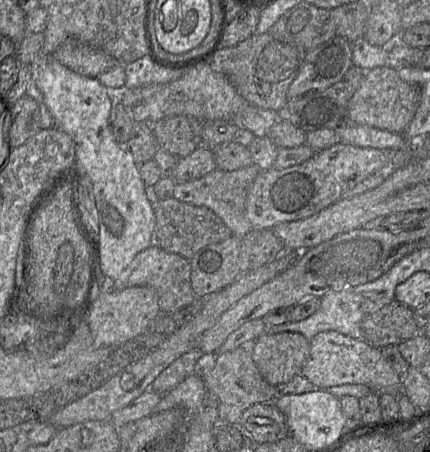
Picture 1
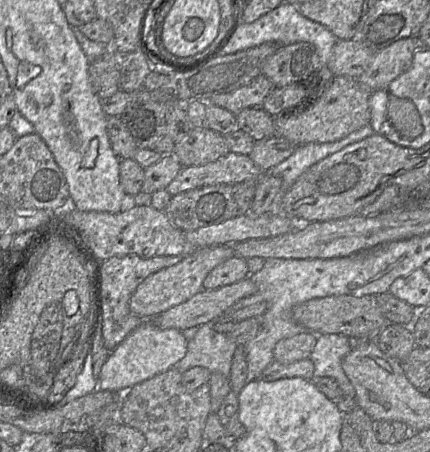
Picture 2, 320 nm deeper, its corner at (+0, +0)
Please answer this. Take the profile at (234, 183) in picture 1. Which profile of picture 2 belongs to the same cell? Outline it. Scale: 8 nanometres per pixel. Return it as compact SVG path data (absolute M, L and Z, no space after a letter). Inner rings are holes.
M229 152L205 165L183 167L166 190L174 196L204 186L258 179L262 172L249 156Z

